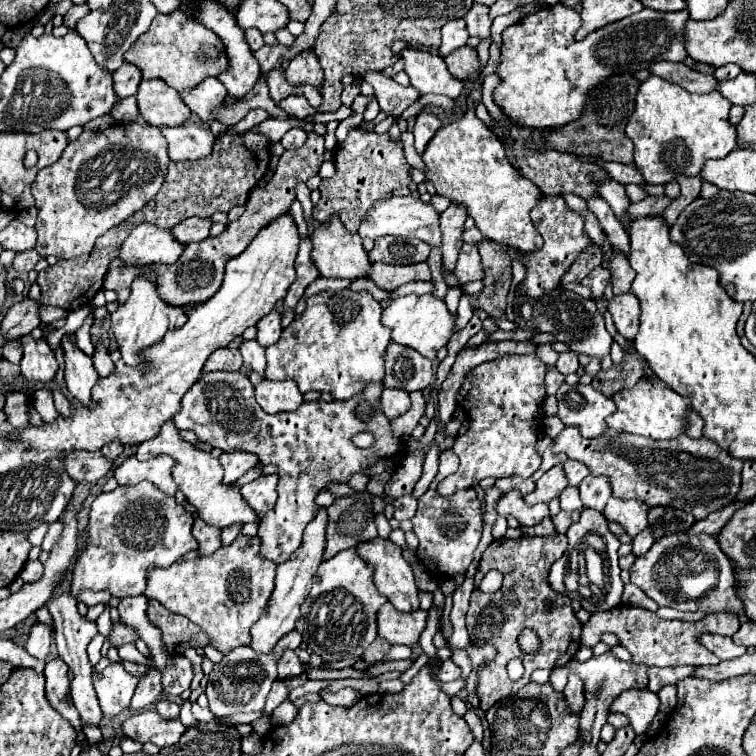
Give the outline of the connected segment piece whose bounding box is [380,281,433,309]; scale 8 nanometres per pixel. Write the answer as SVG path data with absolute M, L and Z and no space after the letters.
M413 281L407 284L404 284L399 288L397 288L396 290L392 291L390 294L390 298L381 301L380 304L381 304L381 307L385 309L387 308L387 306L389 306L389 304L391 303L391 300L394 300L399 296L404 296L411 293L414 293L420 296L423 294L431 293L432 291L433 291L433 284L431 281L428 281L428 282Z

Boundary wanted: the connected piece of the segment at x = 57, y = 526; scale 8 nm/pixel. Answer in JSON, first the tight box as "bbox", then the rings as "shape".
{"bbox":[41,522,63,552],"shape":[[[61,522],[51,524],[49,530],[47,530],[47,534],[45,534],[44,540],[41,544],[41,549],[49,552],[53,547],[53,544],[55,544],[59,539],[59,536],[61,536],[61,532],[63,532],[63,524],[61,524]]]}

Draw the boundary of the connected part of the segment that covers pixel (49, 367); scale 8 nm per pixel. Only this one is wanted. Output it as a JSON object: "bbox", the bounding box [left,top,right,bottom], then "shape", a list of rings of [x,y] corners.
{"bbox":[19,336,59,386],"shape":[[[33,336],[21,338],[23,358],[19,362],[21,374],[33,386],[45,386],[53,380],[59,364],[53,350],[47,346],[45,340],[35,340]]]}

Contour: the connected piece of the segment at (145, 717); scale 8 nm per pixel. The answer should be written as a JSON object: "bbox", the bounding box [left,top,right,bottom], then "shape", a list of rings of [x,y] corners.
{"bbox":[123,710,185,746],"shape":[[[143,710],[137,716],[131,716],[123,724],[123,734],[137,742],[153,742],[157,746],[177,744],[183,736],[185,726],[179,718],[165,720],[157,714],[157,710]]]}

